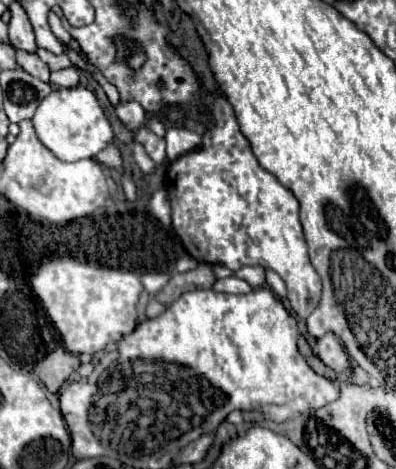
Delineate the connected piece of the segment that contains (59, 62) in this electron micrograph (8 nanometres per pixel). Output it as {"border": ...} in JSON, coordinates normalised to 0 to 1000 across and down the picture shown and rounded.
{"border":[[[96,104],[96,119],[121,139],[126,151],[144,151],[182,139],[167,113],[144,119],[116,104]]]}

